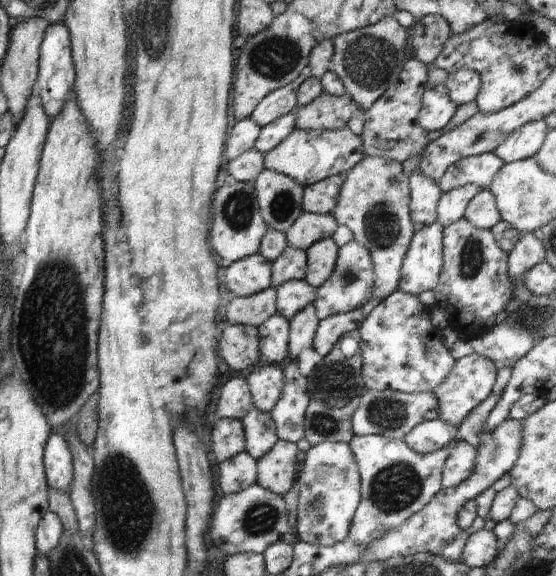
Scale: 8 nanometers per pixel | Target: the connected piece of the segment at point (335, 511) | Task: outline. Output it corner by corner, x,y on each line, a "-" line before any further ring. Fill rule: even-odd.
322,442
309,448
303,455
302,467
299,469
295,484
299,491
299,506
295,514
299,541
326,547
335,546
335,544
345,541
349,536
353,515
360,502
360,486
359,469
349,444

